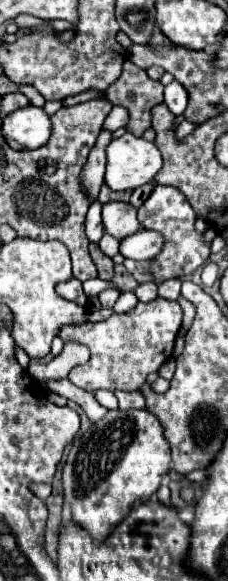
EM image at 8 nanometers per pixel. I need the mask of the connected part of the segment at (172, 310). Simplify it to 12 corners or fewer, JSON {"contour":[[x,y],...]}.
{"contour":[[156,298],[68,324],[90,350],[68,380],[136,392],[172,356],[178,302]]}

